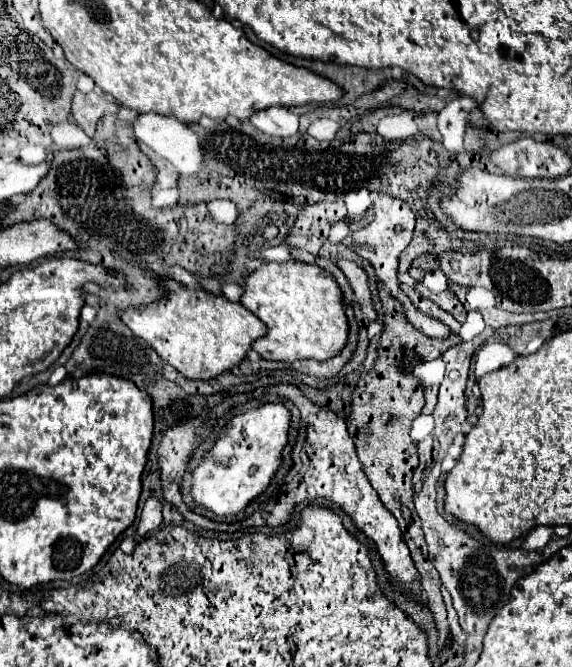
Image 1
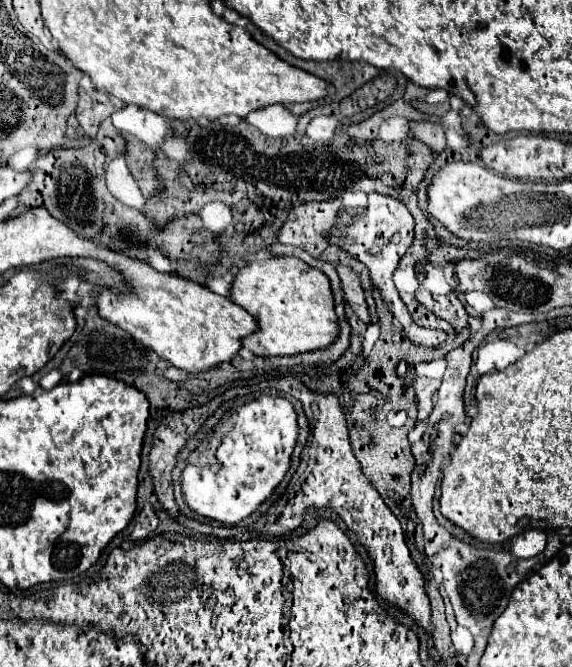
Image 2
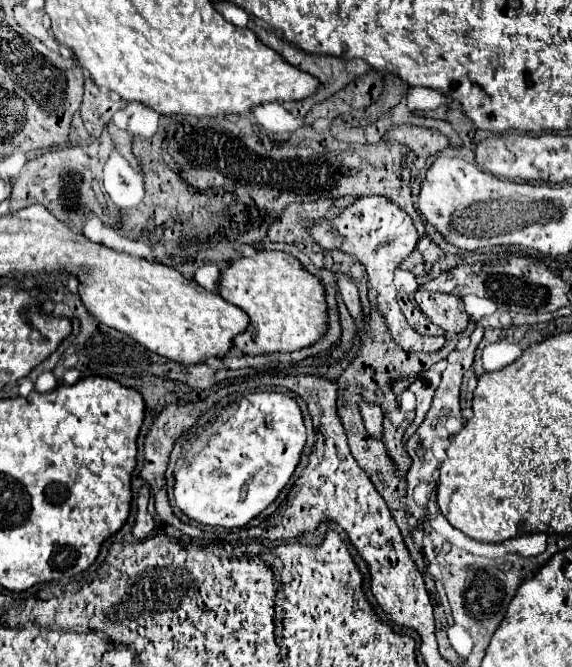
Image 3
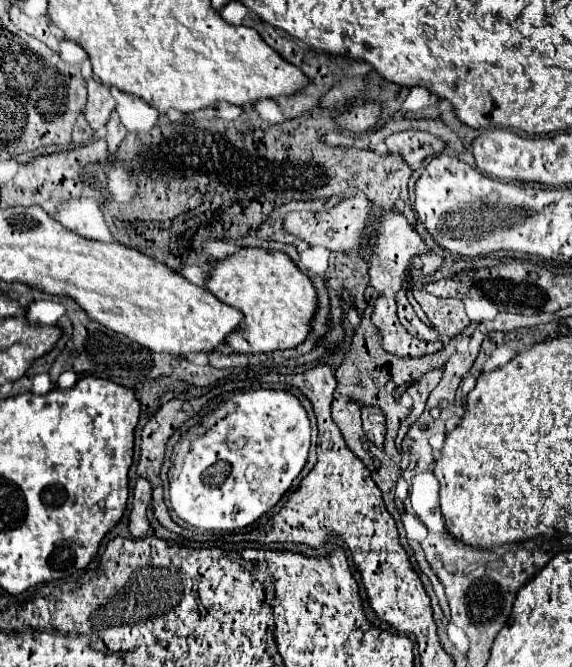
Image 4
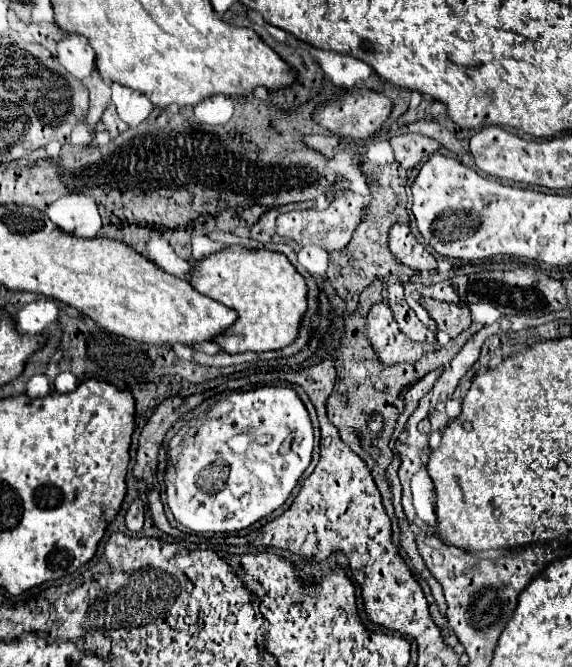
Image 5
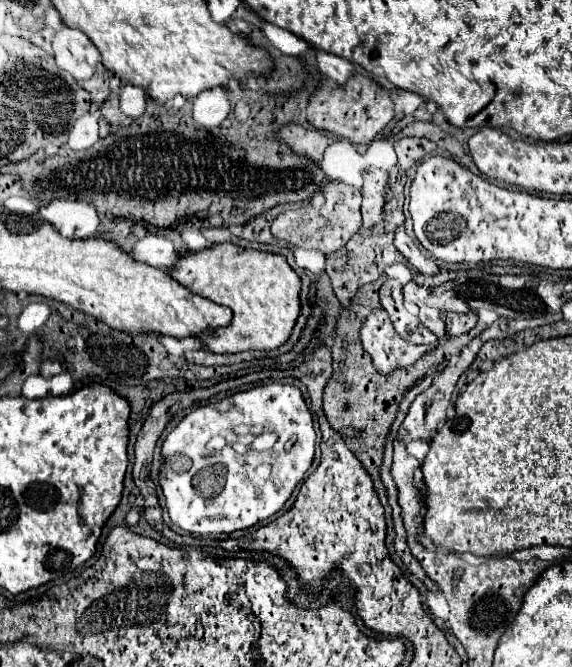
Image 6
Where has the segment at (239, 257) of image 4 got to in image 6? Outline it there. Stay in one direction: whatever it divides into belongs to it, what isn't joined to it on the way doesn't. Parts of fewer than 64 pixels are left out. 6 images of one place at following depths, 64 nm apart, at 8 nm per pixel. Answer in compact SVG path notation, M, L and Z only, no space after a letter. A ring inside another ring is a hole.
M214 244L198 252L180 254L178 262L168 270L168 274L190 292L228 306L234 312L228 328L216 328L216 332L196 336L202 346L214 354L274 350L288 340L300 314L300 278L288 266L286 258L278 254L246 250L236 244Z

